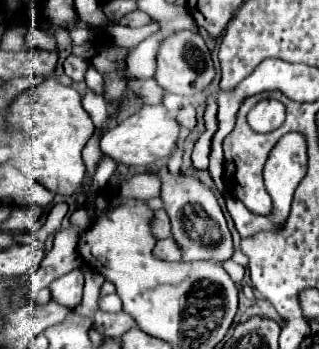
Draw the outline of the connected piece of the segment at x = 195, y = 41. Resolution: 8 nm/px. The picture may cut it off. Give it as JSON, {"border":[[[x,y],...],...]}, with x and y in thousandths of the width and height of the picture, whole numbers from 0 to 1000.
{"border":[[[552,95],[545,106],[520,112],[495,146],[495,203],[483,226],[502,249],[514,249],[533,266],[596,278],[614,266],[633,266],[671,226],[677,198],[671,175],[658,163],[658,140],[646,135],[639,112],[621,95]]]}

